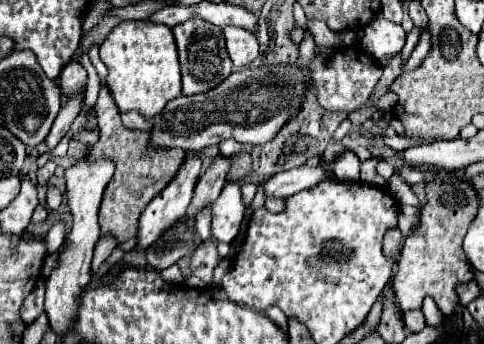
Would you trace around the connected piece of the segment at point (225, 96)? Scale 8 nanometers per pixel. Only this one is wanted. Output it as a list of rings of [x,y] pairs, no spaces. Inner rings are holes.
[[[304,30],[300,44],[298,66],[262,66],[232,72],[220,86],[196,96],[178,96],[152,118],[150,146],[156,150],[182,148],[186,152],[200,152],[206,146],[220,144],[222,140],[236,140],[248,144],[264,144],[276,136],[290,116],[300,110],[304,98],[304,82],[308,78],[308,64],[316,54],[314,38]]]

